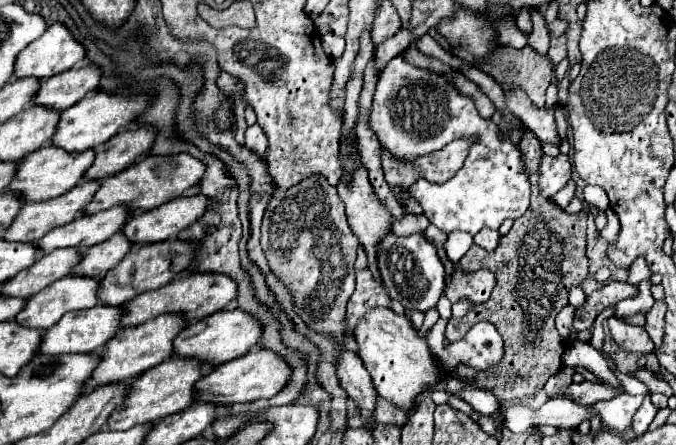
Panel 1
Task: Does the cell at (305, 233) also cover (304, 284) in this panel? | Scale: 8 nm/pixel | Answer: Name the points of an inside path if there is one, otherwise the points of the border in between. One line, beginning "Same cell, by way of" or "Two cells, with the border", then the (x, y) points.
Same cell, by way of (305, 259)

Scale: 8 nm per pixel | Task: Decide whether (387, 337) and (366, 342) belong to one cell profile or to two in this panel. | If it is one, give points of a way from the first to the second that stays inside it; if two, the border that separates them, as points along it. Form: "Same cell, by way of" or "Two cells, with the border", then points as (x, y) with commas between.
Same cell, by way of (376, 338)

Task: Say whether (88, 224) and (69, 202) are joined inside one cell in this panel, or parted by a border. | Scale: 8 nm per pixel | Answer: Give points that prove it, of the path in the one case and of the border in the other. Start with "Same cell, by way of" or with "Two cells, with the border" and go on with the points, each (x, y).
Two cells, with the border (37, 244), (52, 229), (67, 225), (77, 216), (83, 214)

